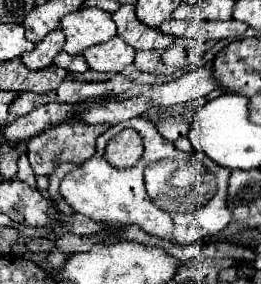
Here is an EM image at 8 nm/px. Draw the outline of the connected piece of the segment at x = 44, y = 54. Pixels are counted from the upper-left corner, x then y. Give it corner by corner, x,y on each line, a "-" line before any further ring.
56,28
44,40
40,40
32,52
24,52
22,62
30,70
48,68
48,66
52,66
54,56
62,50
62,46
64,46
64,32
60,28

